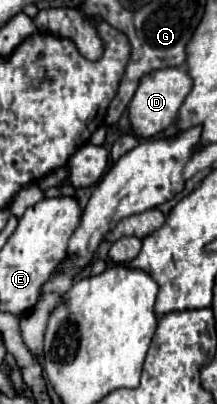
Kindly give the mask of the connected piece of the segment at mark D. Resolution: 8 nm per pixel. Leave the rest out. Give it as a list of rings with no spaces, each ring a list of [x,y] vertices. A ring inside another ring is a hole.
[[[162,68],[156,72],[150,72],[140,80],[140,86],[128,106],[132,130],[138,138],[152,138],[160,132],[164,132],[178,116],[178,110],[184,102],[184,98],[192,90],[192,78],[186,72],[186,68]]]

